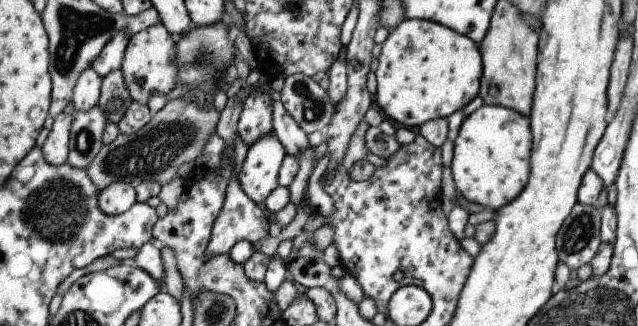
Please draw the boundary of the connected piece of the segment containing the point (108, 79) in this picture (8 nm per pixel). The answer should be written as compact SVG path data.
M120 69L113 70L110 74L102 77L98 104L103 108L109 122L117 124L124 116L131 101L132 98Z

